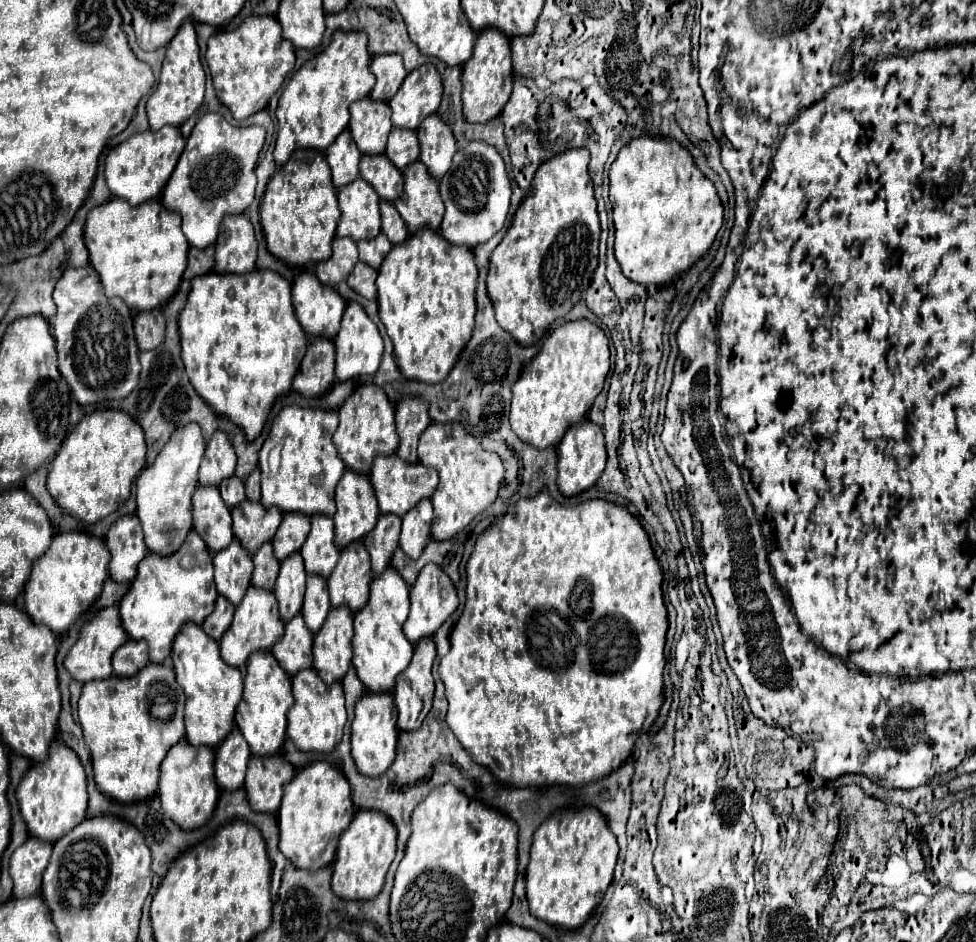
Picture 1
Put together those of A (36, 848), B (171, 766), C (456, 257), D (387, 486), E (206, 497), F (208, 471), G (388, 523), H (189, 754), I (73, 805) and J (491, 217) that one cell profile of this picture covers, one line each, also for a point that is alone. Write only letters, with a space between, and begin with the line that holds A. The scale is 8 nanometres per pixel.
A
B H
C
D
E
F
G
I
J

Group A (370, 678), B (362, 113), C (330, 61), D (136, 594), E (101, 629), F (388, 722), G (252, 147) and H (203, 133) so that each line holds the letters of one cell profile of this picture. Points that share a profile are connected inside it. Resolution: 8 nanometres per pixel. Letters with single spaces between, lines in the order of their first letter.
A
B
C
D
E
F
G H

